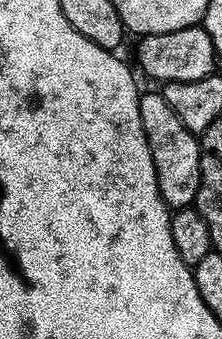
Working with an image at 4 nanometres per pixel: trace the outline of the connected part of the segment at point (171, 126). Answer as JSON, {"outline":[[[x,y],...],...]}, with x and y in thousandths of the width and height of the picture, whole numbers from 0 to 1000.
{"outline":[[[649,268],[626,286],[635,372],[689,454],[689,490],[707,513],[707,549],[757,617],[856,614],[896,558],[896,416],[901,404],[842,381],[833,360],[779,336],[779,313],[743,301],[730,268]]]}

